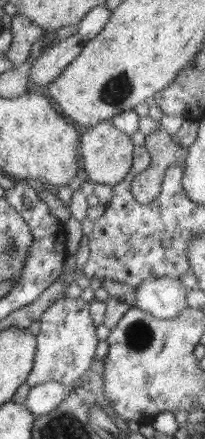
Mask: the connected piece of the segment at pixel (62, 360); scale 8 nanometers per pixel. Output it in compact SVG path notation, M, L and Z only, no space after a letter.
M60 297L57 298L50 306L39 316L40 331L36 334L36 356L35 362L26 380L26 384L29 387L34 387L50 381L56 381L66 386L71 385L72 389L80 386L84 378L86 378L85 372L89 366L92 365L92 361L95 360L95 351L97 343L97 330L94 321L92 320L89 311L89 302L83 299Z

